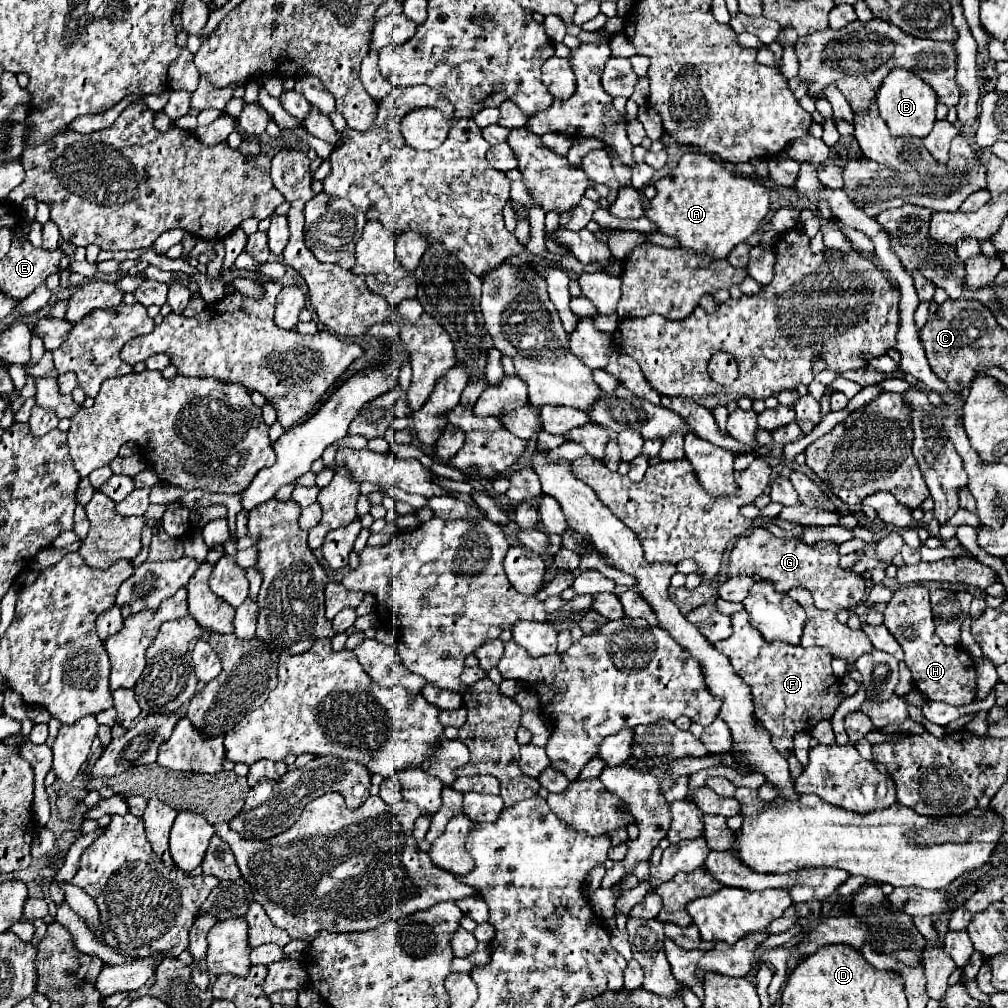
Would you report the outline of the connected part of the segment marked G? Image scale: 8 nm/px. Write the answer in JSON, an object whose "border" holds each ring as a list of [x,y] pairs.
{"border":[[[754,527],[754,531],[748,537],[740,537],[730,551],[728,559],[728,579],[738,575],[752,575],[762,577],[774,583],[778,591],[788,591],[792,587],[806,587],[812,591],[814,605],[818,609],[838,611],[854,607],[864,599],[864,579],[862,575],[848,571],[842,571],[838,567],[838,547],[830,541],[818,541],[814,547],[808,547],[802,539],[778,539],[764,527]]]}

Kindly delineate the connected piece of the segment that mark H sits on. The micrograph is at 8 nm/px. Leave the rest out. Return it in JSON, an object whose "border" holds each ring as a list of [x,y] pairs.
{"border":[[[924,585],[906,587],[894,591],[892,599],[886,603],[884,625],[896,637],[904,649],[904,661],[912,671],[912,679],[918,691],[922,691],[928,701],[944,701],[950,705],[968,705],[976,697],[976,669],[972,657],[958,647],[946,647],[934,633],[930,591]]]}

